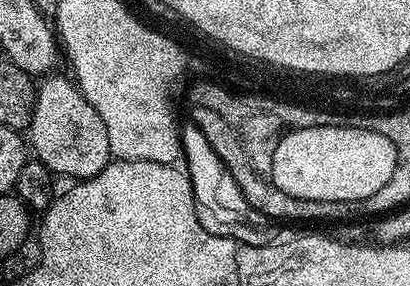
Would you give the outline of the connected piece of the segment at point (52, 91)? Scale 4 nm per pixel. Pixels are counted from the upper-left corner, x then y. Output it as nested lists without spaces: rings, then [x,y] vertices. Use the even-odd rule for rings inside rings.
[[[57,74],[44,76],[36,88],[34,114],[27,131],[29,143],[36,160],[54,176],[87,180],[110,164],[108,131],[101,115],[93,110],[74,80]]]

